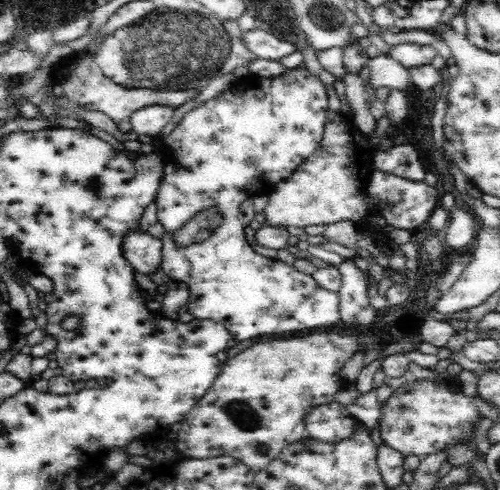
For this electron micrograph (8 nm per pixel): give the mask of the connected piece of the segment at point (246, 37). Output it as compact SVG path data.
M253 28L249 31L241 31L239 40L252 55L260 59L279 60L288 52L296 50L296 45L278 39L266 29Z

